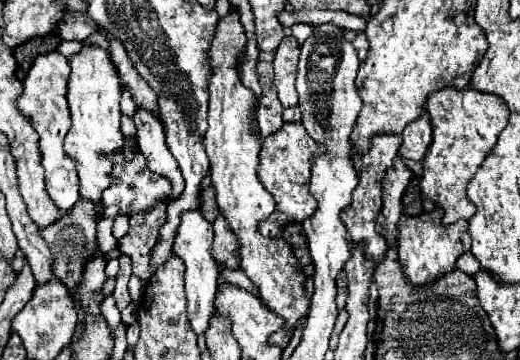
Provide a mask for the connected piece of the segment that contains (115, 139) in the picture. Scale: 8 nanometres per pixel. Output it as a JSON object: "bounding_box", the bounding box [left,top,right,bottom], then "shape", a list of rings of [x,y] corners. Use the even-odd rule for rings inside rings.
{"bounding_box":[63,41,123,205],"shape":[[[83,41],[81,51],[71,55],[67,61],[71,67],[69,85],[67,85],[71,129],[65,135],[63,145],[79,171],[79,191],[81,191],[79,195],[93,199],[99,205],[103,189],[109,187],[109,171],[111,171],[111,161],[99,155],[113,153],[123,139],[123,133],[119,129],[121,79],[111,61],[111,55],[105,49],[99,49],[97,45],[87,45]]]}

